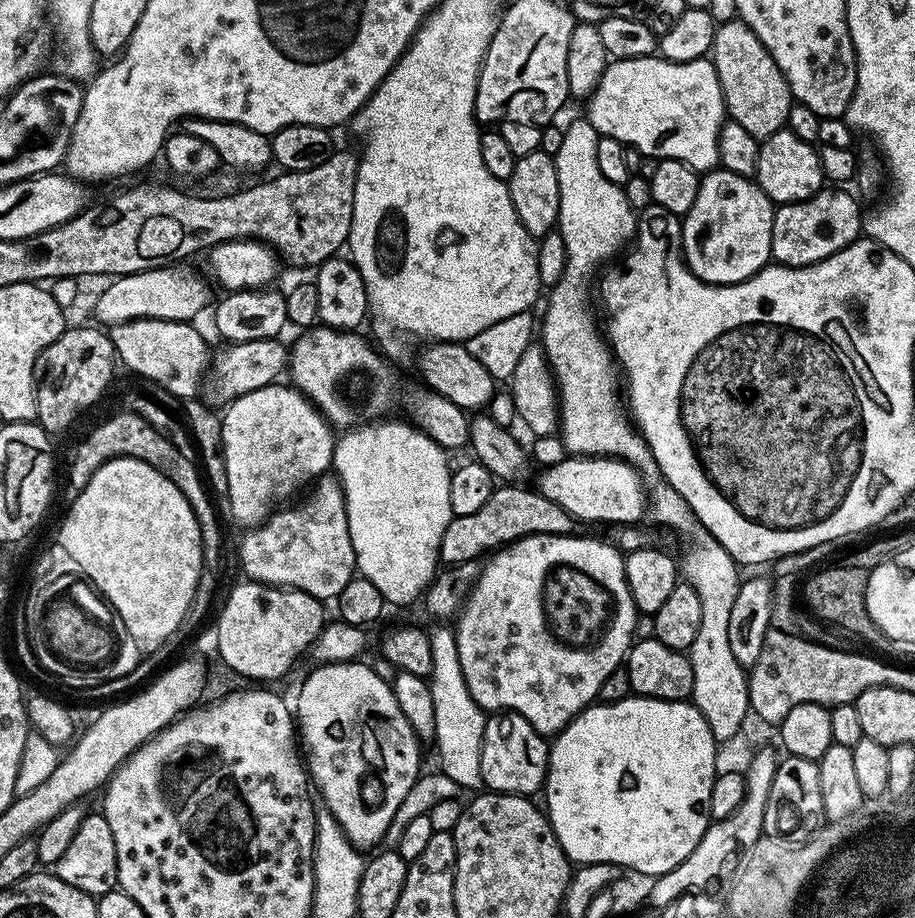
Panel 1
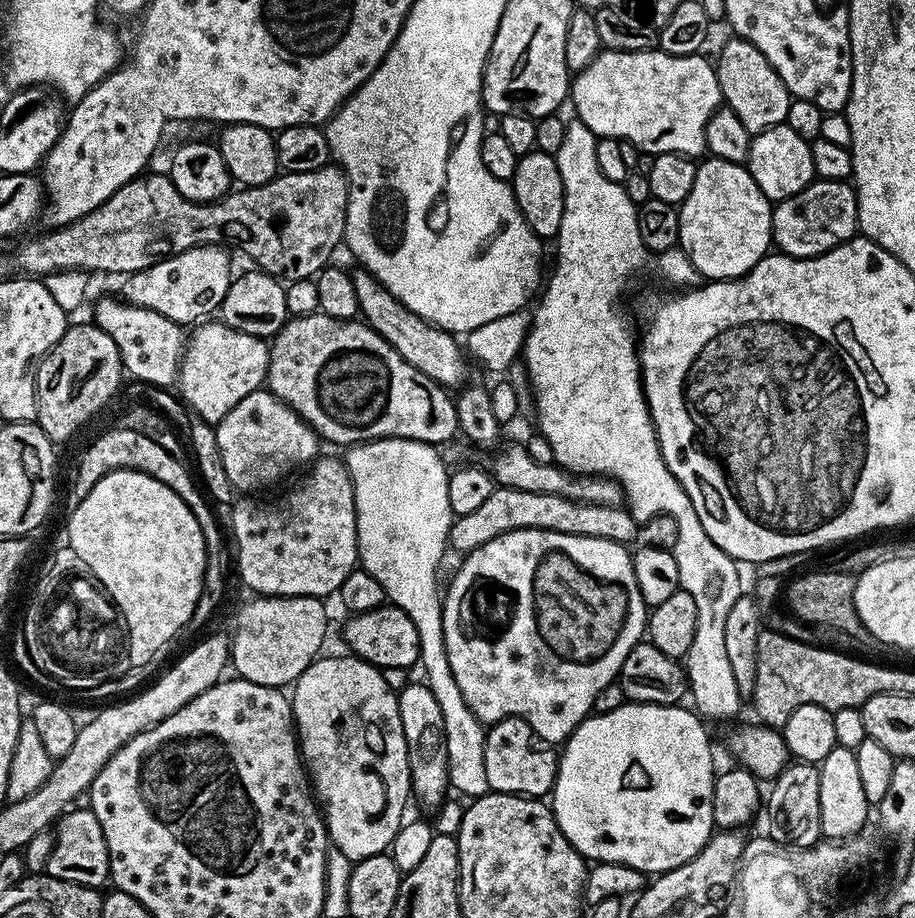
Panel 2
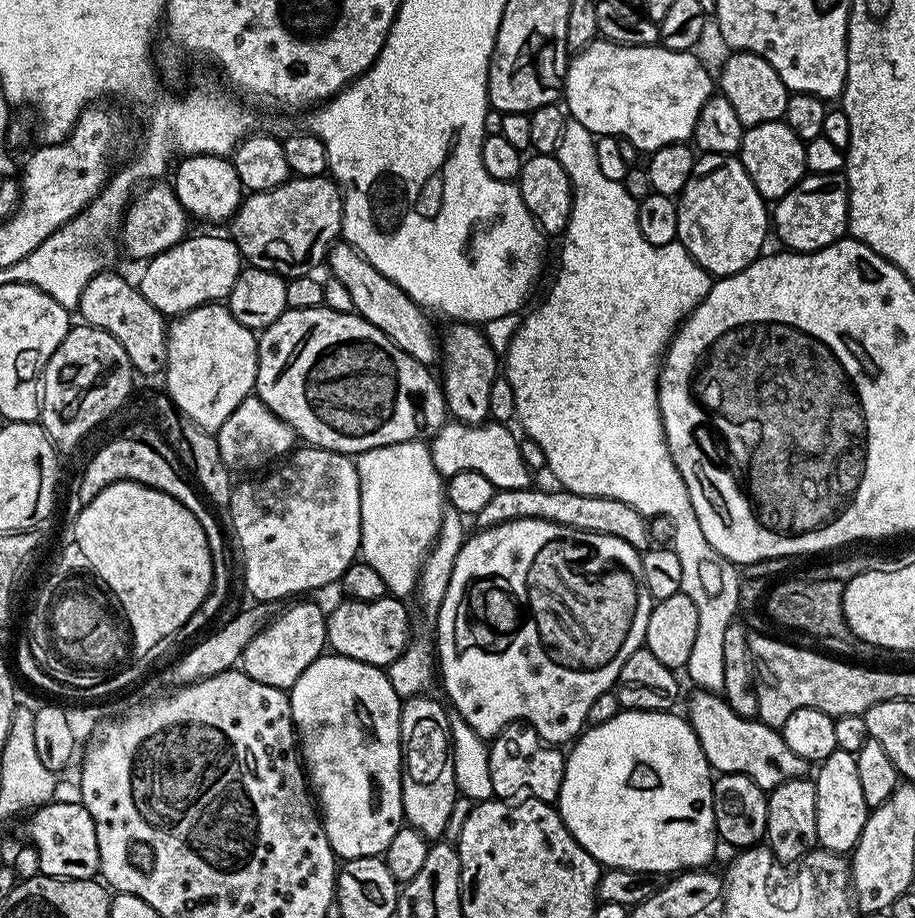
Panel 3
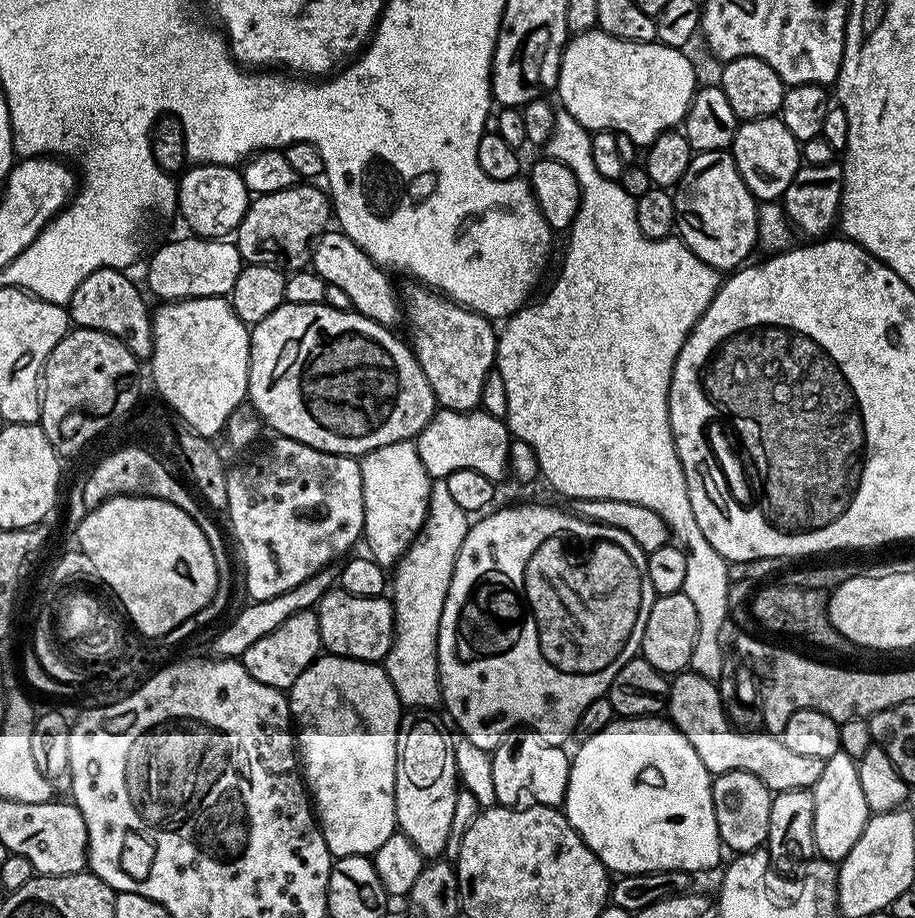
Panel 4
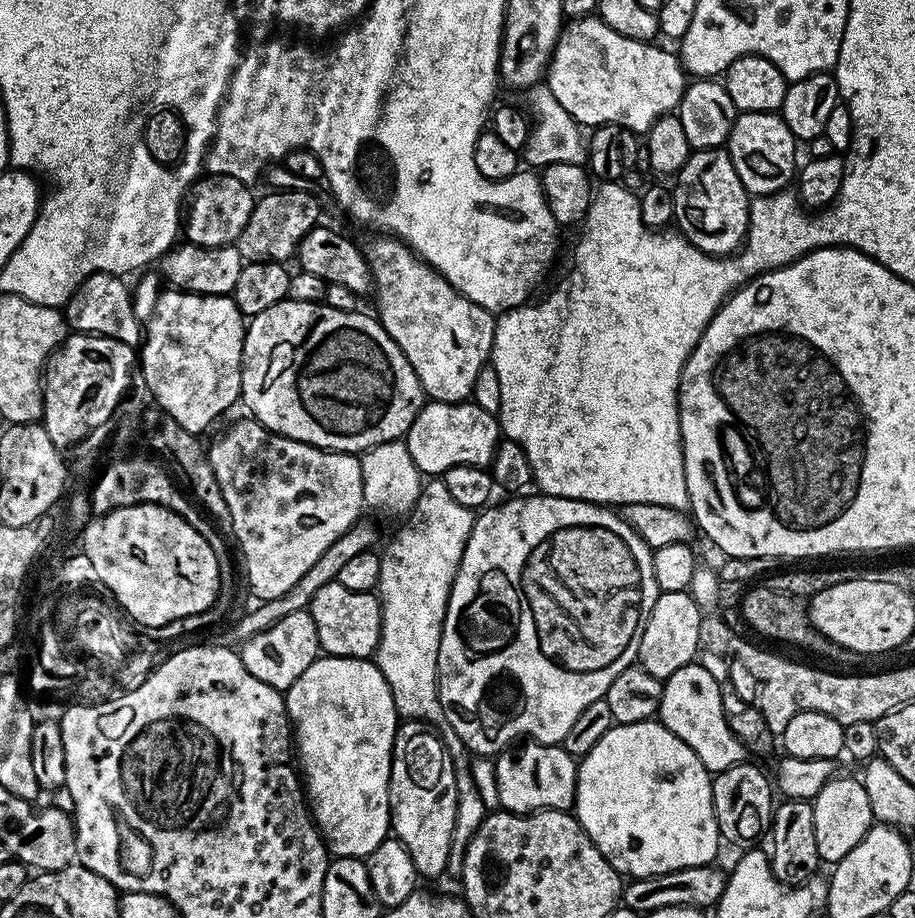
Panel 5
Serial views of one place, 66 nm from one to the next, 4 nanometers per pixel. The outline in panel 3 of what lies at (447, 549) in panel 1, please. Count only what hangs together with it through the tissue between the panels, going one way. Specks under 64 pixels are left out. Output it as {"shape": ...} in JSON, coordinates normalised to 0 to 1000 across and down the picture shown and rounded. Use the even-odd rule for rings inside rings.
{"shape":[[[586,531],[543,534],[540,542],[536,542],[534,549],[518,564],[519,574],[526,577],[538,575],[549,569],[584,564],[649,582],[667,582],[671,586],[680,586],[680,590],[689,590],[689,595],[693,595],[696,599],[707,598],[714,592],[713,584],[708,581],[709,568],[701,558],[693,556],[693,551],[684,551],[684,547],[675,547],[661,540],[637,540],[615,534],[598,536],[595,532]]]}

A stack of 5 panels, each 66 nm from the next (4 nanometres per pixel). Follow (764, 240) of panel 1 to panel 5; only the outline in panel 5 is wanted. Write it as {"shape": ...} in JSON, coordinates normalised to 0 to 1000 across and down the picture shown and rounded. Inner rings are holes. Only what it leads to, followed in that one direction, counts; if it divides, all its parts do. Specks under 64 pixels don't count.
{"shape":[[[791,161],[757,164],[750,181],[737,193],[734,215],[738,247],[763,272],[793,279],[812,267],[817,255],[820,210],[811,203],[811,194],[807,194],[807,185],[802,185],[802,176],[798,176]]]}

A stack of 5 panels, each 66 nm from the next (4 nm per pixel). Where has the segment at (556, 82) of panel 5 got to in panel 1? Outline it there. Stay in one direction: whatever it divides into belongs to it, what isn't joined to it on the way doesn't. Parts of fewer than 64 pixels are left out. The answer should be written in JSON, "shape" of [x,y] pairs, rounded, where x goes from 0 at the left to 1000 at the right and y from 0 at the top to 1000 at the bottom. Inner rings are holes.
{"shape":[[[718,59],[669,65],[642,113],[640,130],[657,148],[671,150],[687,162],[696,161],[701,171],[740,174],[766,190],[787,178],[785,146],[793,130],[793,119],[777,64],[742,70]]]}

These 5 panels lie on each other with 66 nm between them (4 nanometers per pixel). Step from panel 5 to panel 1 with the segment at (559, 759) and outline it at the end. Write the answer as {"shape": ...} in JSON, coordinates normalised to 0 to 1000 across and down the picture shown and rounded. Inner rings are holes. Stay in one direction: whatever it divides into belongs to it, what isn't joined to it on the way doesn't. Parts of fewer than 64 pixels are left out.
{"shape":[[[548,776],[534,779],[530,786],[530,798],[526,810],[526,847],[528,857],[536,863],[555,863],[558,867],[580,868],[581,863],[589,864],[595,851],[599,849],[599,820],[601,810],[596,803],[579,791],[575,782],[565,776]]]}

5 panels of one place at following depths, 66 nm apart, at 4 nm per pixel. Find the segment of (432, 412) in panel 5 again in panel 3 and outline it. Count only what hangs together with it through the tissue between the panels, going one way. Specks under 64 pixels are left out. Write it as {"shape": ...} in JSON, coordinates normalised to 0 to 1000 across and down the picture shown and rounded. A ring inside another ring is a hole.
{"shape":[[[487,460],[470,480],[474,508],[485,521],[505,516],[505,512],[519,512],[520,515],[528,516],[530,521],[536,521],[536,525],[544,534],[576,532],[583,526],[584,514],[572,502],[568,479],[557,467],[560,466],[554,461]]]}

